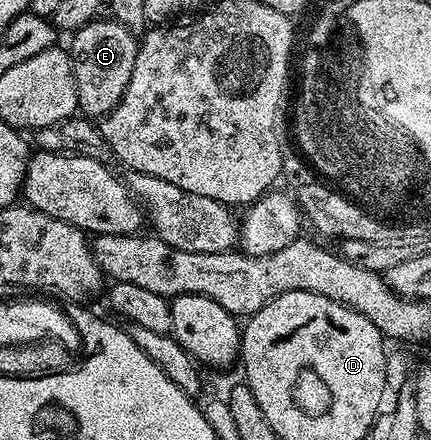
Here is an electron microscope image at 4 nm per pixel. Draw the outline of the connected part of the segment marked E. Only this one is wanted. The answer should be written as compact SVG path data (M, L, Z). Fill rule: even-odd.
M100 17L94 19L92 23L87 23L84 27L78 27L70 36L71 47L69 54L73 73L77 81L77 101L79 102L79 111L87 117L105 117L121 101L125 89L129 85L129 77L133 77L133 65L139 52L136 36L125 24L120 23L114 17Z

